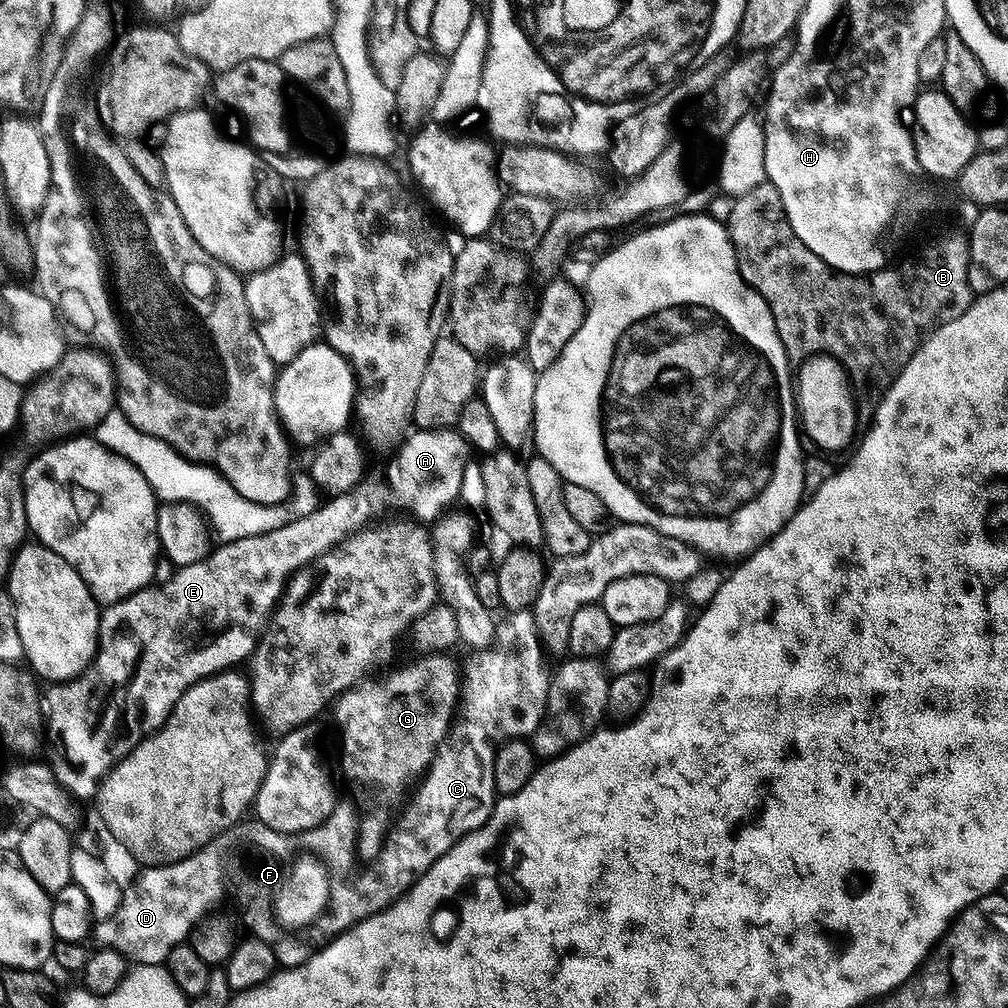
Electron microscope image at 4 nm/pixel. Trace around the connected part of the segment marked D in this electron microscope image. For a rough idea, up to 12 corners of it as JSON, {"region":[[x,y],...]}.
{"region":[[201,850],[145,867],[97,945],[164,964],[218,899],[219,858]]}

